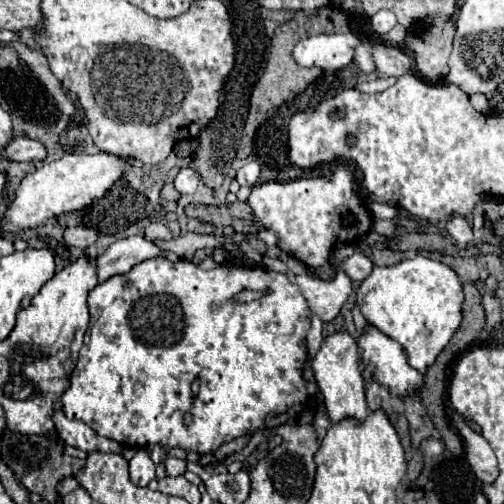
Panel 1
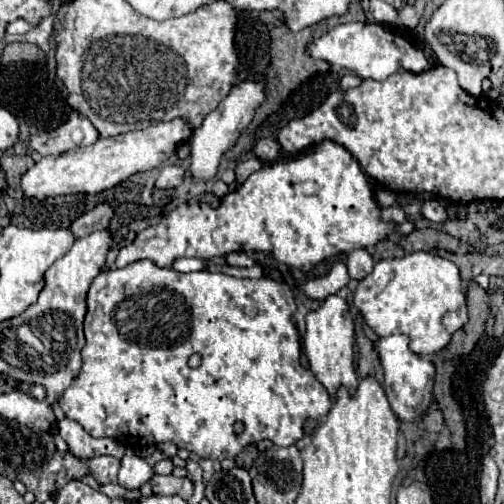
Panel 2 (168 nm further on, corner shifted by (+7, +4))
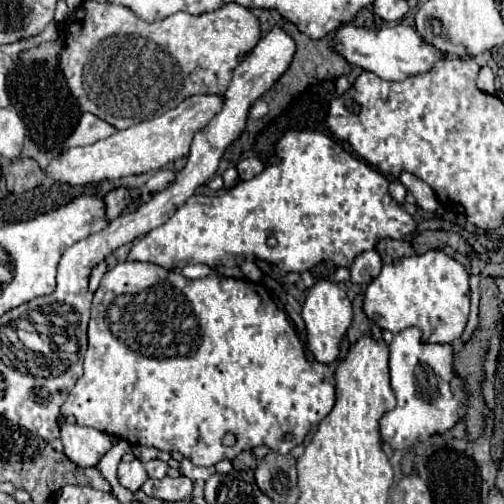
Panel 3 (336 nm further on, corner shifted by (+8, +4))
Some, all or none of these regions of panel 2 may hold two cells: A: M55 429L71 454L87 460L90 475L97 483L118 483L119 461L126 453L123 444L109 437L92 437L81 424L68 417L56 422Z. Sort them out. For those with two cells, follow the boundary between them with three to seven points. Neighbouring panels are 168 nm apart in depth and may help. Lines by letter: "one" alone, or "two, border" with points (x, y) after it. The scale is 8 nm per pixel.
A: two, border (87, 460), (93, 456), (103, 454), (115, 456), (119, 460)

